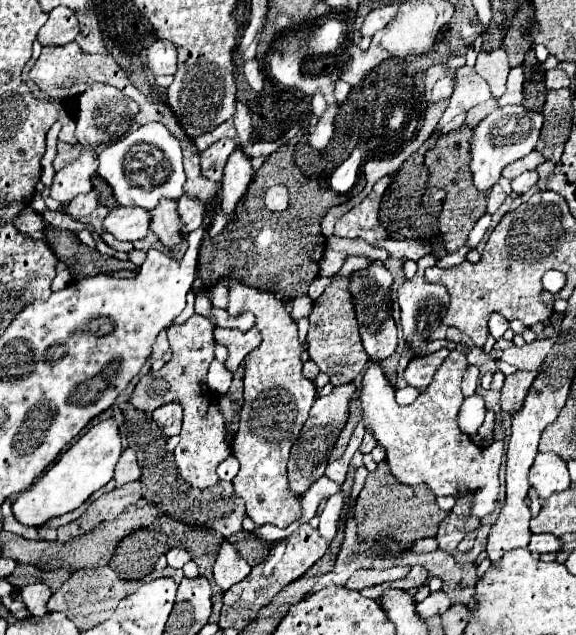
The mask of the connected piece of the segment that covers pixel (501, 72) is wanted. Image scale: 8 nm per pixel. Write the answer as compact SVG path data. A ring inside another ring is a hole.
M497 49L491 53L479 53L477 63L475 63L475 71L489 83L491 93L495 97L501 97L505 93L505 81L509 75L509 61L507 61L507 53L505 49Z

